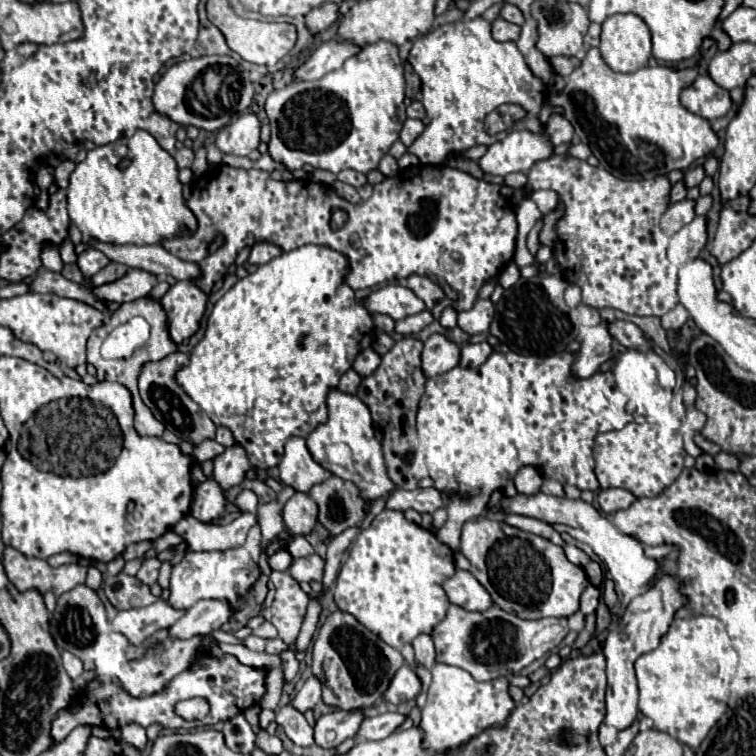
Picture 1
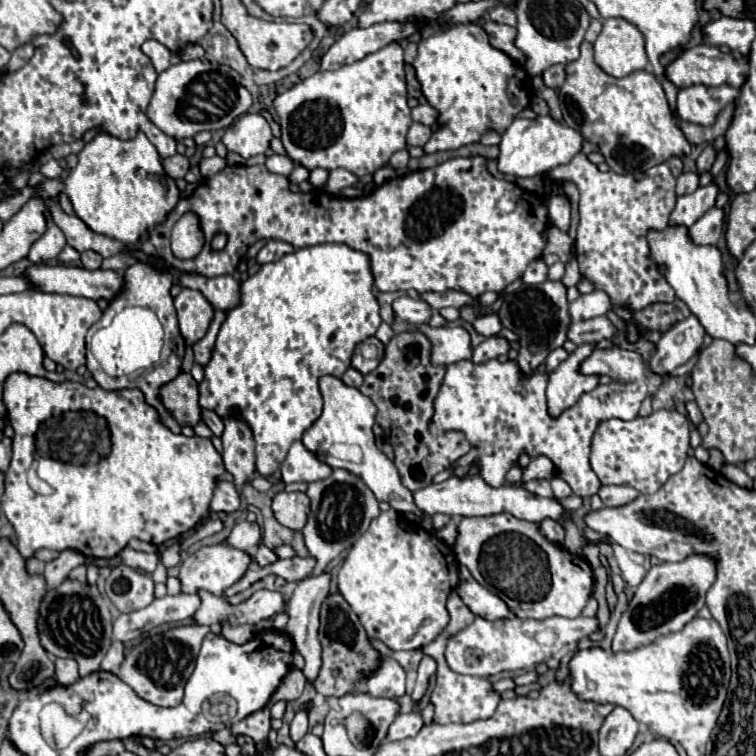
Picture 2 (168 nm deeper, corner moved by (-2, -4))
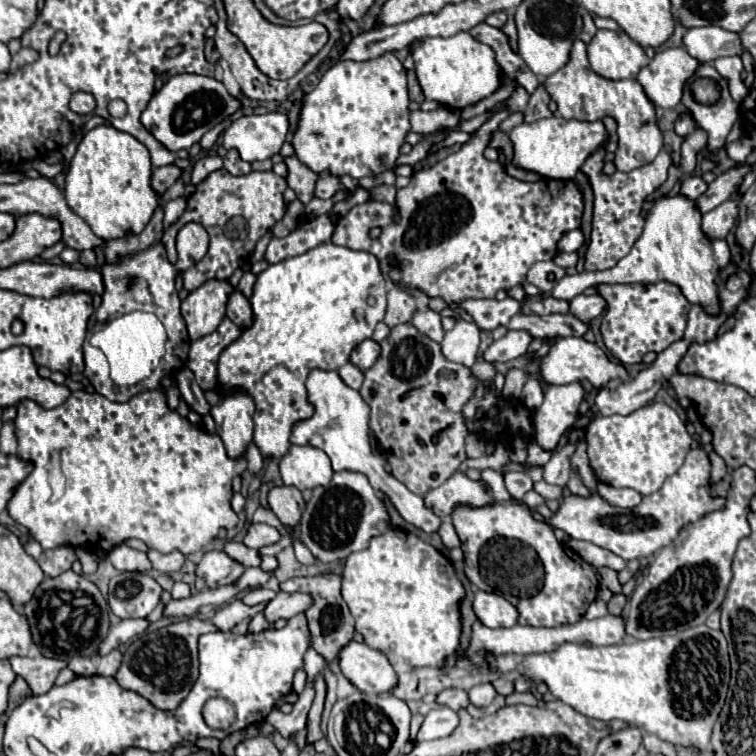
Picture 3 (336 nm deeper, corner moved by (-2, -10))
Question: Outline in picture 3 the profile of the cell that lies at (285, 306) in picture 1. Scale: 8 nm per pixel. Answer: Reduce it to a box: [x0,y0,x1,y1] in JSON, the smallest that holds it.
[219,242,387,458]

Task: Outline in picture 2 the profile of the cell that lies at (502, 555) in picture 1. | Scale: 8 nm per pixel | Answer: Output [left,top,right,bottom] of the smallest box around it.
[453,514,593,620]

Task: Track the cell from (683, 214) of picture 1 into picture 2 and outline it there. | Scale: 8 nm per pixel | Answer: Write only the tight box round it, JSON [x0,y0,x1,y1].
[669,184,717,226]

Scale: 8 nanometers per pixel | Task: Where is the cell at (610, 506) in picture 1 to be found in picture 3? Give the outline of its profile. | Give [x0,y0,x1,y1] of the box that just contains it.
[597,484,641,508]

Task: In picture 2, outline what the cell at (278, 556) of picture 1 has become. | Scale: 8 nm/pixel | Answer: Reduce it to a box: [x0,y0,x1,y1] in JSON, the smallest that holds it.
[253,546,279,566]

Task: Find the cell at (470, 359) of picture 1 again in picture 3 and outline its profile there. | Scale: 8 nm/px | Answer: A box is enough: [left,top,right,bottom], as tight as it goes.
[485,330,533,362]

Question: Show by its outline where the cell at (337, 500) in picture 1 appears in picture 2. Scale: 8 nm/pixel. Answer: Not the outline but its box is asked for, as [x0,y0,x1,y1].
[303,470,379,576]

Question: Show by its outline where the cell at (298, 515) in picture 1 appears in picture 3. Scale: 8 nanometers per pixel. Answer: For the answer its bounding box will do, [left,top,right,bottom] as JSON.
[269,486,305,528]

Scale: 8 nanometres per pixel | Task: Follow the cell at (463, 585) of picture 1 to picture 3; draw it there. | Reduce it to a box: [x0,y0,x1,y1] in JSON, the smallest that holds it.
[473,590,519,628]

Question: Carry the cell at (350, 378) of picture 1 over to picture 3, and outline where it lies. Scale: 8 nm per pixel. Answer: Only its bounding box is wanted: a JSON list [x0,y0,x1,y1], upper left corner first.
[339,362,363,390]

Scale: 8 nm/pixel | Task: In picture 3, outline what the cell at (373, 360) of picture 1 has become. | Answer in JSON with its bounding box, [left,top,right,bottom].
[351,340,379,370]

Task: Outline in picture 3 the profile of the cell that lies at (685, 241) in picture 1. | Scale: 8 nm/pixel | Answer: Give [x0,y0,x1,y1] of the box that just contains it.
[703,194,739,238]

